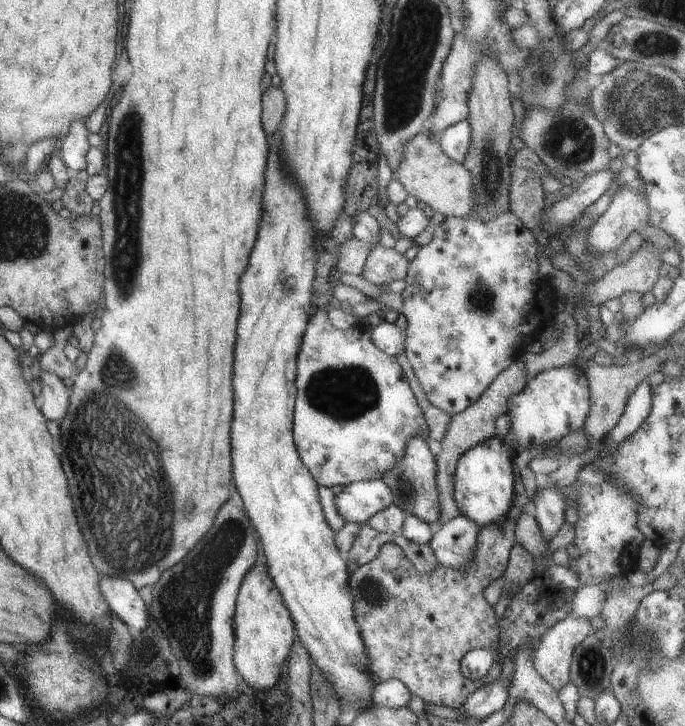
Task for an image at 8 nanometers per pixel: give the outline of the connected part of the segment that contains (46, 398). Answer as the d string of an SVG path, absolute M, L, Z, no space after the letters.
M39 368L35 375L39 378L39 386L41 386L39 397L41 414L47 422L61 422L69 406L70 390L55 374L43 372Z

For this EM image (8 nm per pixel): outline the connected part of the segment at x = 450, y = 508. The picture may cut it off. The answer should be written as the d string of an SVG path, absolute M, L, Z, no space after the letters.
M515 358L507 368L504 368L493 378L491 384L485 388L481 393L481 396L471 404L467 406L465 410L450 415L449 424L447 424L446 433L440 440L441 452L437 456L437 490L439 499L439 518L435 520L435 524L440 525L451 518L455 518L460 514L453 496L451 496L451 490L453 490L453 482L451 486L451 478L453 478L453 468L456 467L457 459L471 446L483 441L489 440L489 436L493 436L495 433L495 420L501 416L501 414L507 413L507 400L509 396L521 392L521 389L525 386L527 374L525 374L525 366L523 362L519 362L518 358Z

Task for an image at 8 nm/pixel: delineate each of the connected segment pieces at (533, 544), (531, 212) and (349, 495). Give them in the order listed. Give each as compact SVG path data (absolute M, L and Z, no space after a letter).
M520 513L515 521L514 536L513 544L521 544L533 558L549 558L548 544L541 538L539 525L532 516Z
M521 148L510 159L510 187L508 190L508 208L528 228L540 247L547 246L550 238L545 236L541 228L541 210L545 192L541 180L548 174L548 168L541 159L529 148Z
M381 479L345 485L333 504L344 522L365 523L377 510L392 504L393 493Z

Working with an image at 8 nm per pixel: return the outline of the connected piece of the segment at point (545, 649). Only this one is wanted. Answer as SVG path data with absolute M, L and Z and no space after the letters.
M565 617L559 620L557 624L547 630L535 650L531 662L535 672L539 673L557 692L561 686L570 682L569 671L570 656L573 649L585 636L593 634L595 629L592 628L587 618Z

